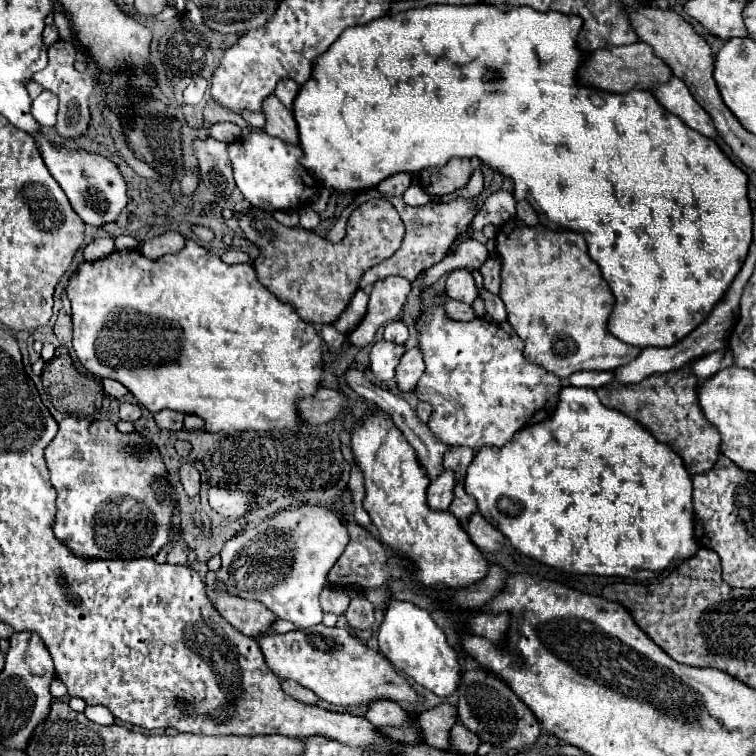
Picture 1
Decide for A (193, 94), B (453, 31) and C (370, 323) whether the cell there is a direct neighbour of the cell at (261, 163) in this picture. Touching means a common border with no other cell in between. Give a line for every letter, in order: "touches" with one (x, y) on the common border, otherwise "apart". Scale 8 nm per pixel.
A: apart
B: touches (307, 169)
C: apart

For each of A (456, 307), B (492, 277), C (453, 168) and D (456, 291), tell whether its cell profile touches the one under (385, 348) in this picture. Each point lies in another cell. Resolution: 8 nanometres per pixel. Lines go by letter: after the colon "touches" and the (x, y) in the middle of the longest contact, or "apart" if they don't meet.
A: apart
B: apart
C: apart
D: apart

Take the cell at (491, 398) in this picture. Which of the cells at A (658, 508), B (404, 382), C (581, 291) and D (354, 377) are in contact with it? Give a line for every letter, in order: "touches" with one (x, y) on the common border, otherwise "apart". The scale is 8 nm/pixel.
A: touches (524, 426)
B: touches (424, 366)
C: touches (536, 363)
D: touches (435, 438)

